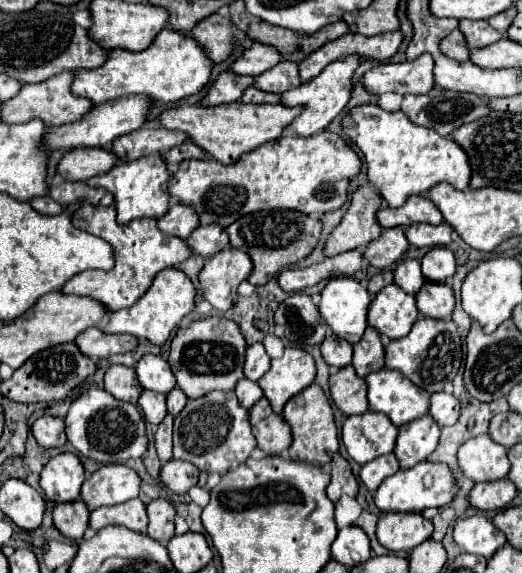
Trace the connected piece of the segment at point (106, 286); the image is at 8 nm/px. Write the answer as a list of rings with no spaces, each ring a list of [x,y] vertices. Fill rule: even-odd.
[[[83,203],[73,213],[71,221],[75,223],[75,227],[107,241],[113,247],[115,265],[111,271],[97,271],[95,269],[95,271],[83,271],[83,273],[71,277],[61,287],[61,293],[95,299],[109,313],[119,311],[119,309],[129,309],[151,287],[151,283],[159,271],[173,267],[173,265],[181,263],[193,255],[183,239],[177,239],[177,237],[171,237],[171,235],[159,231],[155,219],[135,219],[129,225],[119,225],[115,221],[115,207],[113,205],[93,207],[89,203]]]

